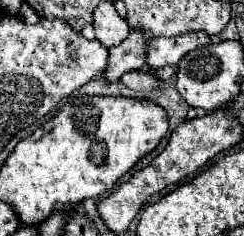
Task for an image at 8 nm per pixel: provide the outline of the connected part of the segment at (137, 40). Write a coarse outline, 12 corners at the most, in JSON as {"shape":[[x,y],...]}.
{"shape":[[142,31],[110,47],[104,81],[146,65]]}

